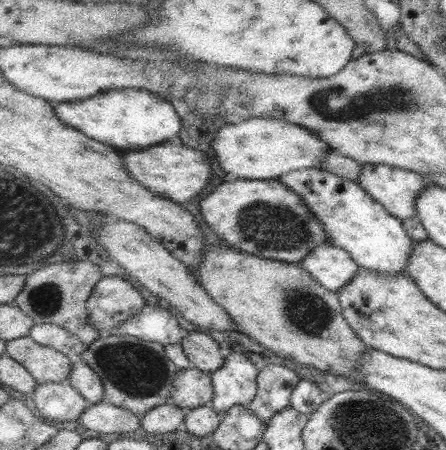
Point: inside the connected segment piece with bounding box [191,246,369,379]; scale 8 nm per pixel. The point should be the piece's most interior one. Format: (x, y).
(280, 304)

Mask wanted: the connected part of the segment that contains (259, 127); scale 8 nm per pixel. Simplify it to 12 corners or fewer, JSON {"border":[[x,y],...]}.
{"border":[[244,119],[211,146],[224,172],[278,179],[321,167],[322,134],[288,120]]}

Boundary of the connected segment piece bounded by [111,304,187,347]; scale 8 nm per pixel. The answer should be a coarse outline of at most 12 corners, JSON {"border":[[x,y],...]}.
{"border":[[147,305],[112,330],[165,347],[186,336],[163,306]]}

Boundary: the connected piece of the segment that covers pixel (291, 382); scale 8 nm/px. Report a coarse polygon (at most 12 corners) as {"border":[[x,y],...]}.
{"border":[[269,363],[258,374],[250,409],[268,425],[290,406],[299,381],[291,368]]}

